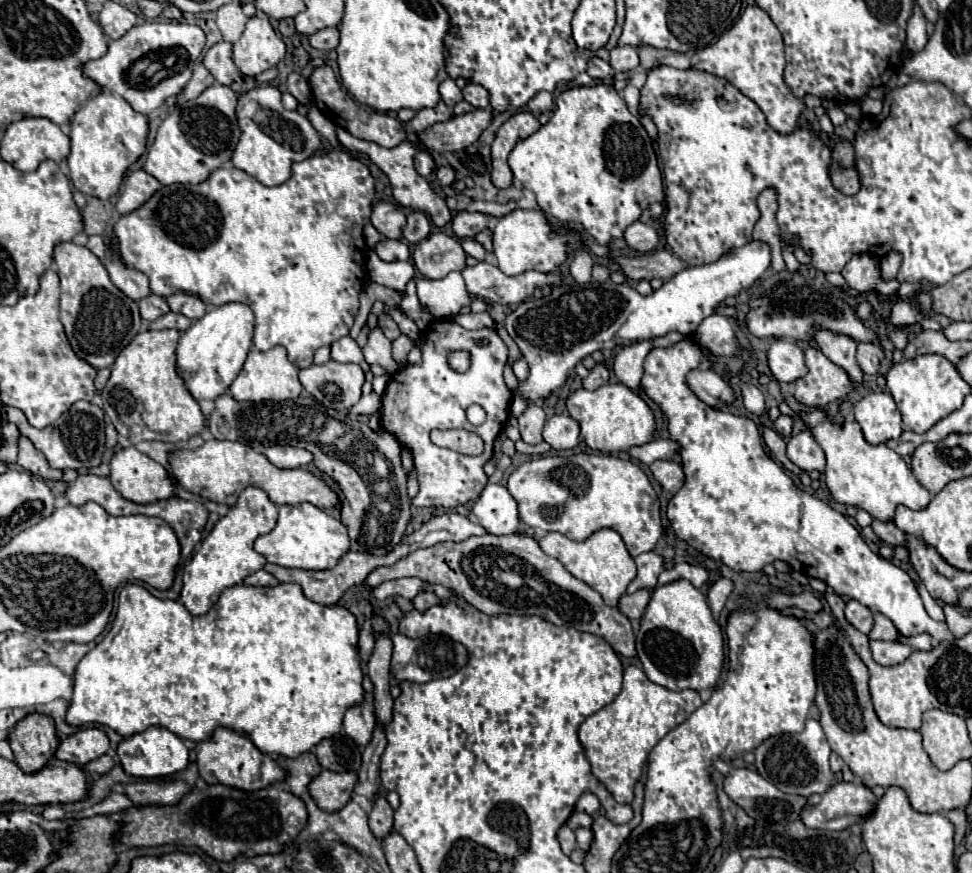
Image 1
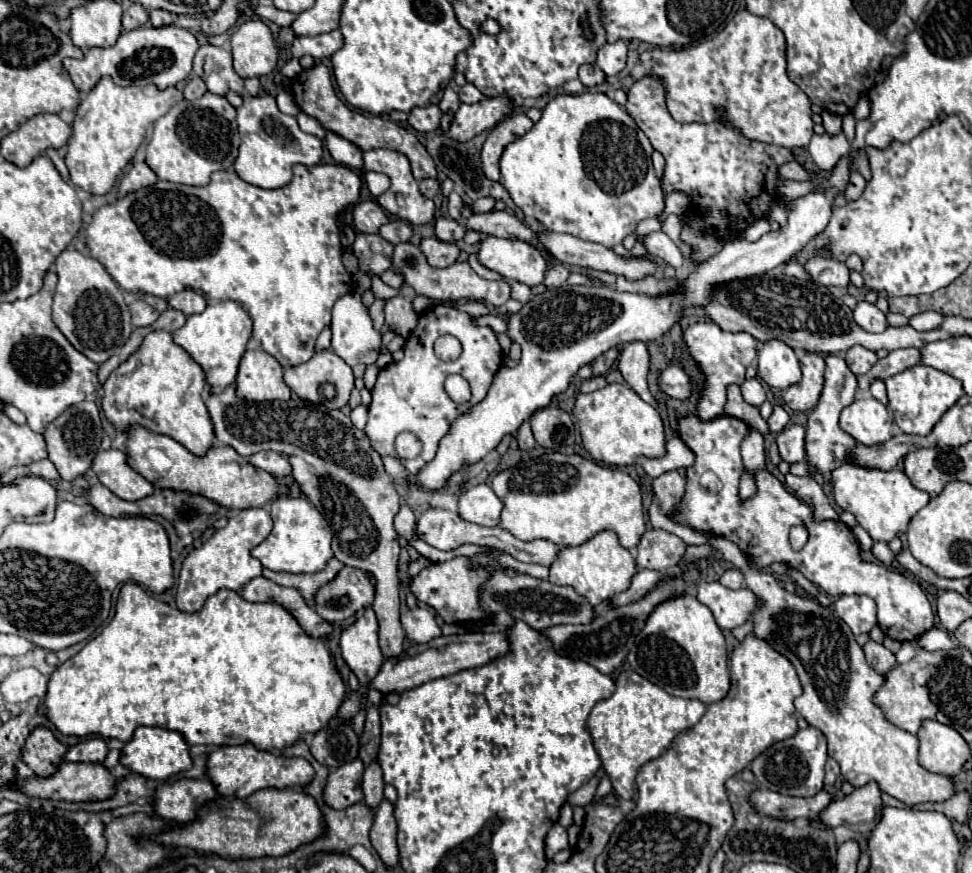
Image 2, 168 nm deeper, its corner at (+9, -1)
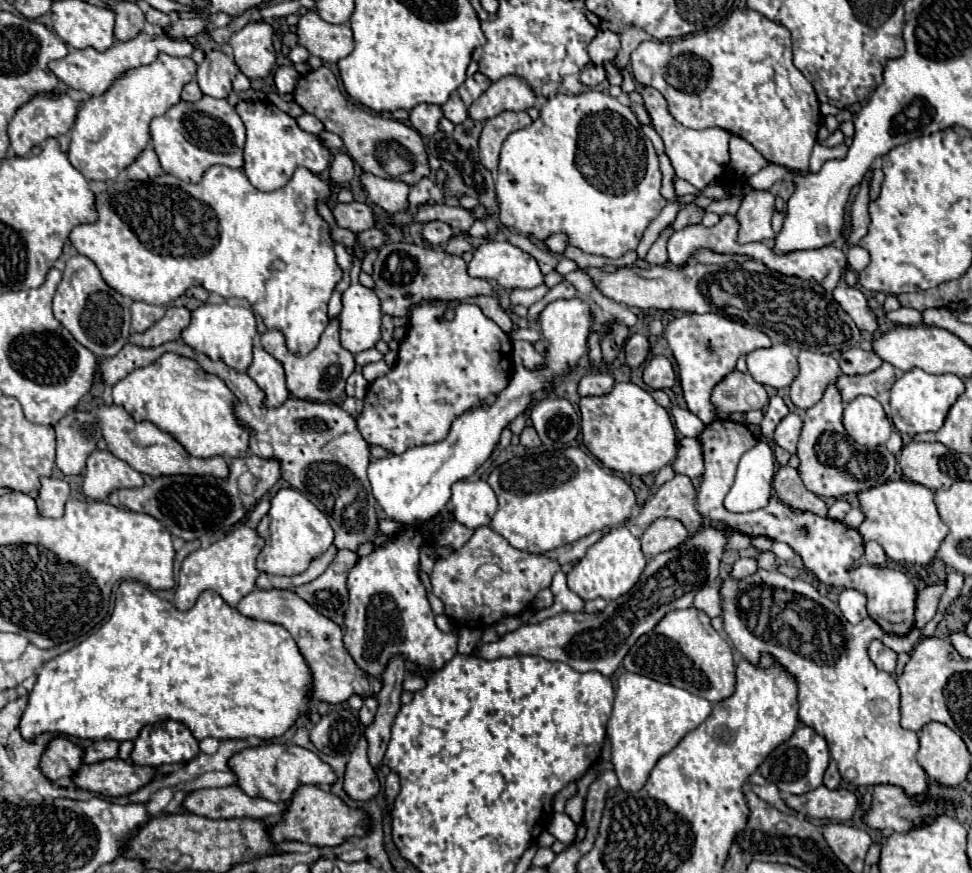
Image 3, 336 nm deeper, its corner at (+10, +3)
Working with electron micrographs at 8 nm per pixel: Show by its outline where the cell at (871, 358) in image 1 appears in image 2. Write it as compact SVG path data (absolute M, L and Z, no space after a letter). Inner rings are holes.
M855 345L851 347L847 353L845 353L845 361L849 365L849 369L855 373L855 375L865 375L877 361L877 355L861 345Z

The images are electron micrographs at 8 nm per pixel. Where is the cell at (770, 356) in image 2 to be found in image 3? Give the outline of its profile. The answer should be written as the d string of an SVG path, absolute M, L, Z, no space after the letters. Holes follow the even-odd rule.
M776 343L768 349L756 349L746 355L748 373L760 385L782 389L792 385L798 375L798 359L784 343Z

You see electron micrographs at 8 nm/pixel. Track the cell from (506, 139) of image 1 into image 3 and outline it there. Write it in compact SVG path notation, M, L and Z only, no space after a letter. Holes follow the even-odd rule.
M502 111L496 117L484 121L484 129L480 133L480 163L494 171L498 167L498 155L504 139L522 127L528 127L532 119L526 111Z

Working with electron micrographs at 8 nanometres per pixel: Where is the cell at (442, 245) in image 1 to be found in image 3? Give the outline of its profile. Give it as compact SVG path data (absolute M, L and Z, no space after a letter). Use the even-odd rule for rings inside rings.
M452 237L446 245L444 245L444 251L450 253L450 255L462 255L466 251L472 251L472 245L468 243L466 237Z

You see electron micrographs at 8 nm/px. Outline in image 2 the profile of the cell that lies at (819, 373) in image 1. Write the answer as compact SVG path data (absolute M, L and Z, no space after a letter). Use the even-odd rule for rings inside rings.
M803 353L799 361L801 361L803 377L799 383L783 391L783 401L793 411L811 411L817 405L825 383L825 377L823 377L825 361L819 353Z

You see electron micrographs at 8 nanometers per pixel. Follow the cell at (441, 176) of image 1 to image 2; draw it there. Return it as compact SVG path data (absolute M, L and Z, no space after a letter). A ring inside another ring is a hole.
M423 179L421 183L419 183L419 189L421 189L421 193L425 195L425 197L435 197L437 195L437 191L439 191L439 181L437 179Z

